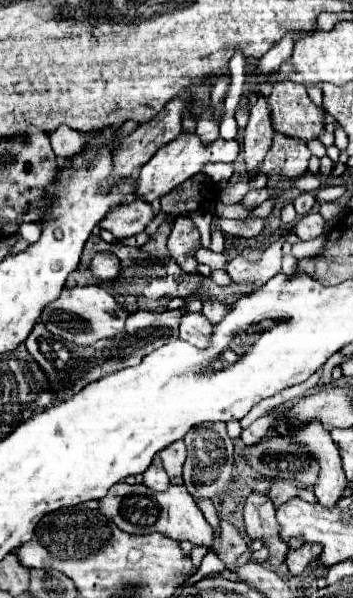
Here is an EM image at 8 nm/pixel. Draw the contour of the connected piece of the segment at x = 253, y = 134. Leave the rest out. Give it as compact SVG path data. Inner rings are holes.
M259 97L257 103L251 107L249 125L247 125L245 137L243 137L243 153L245 153L247 173L259 171L259 167L271 147L273 135L275 135L275 131L271 127L267 99Z

